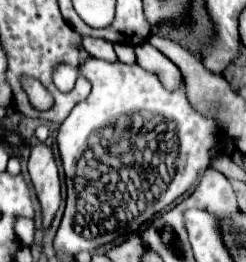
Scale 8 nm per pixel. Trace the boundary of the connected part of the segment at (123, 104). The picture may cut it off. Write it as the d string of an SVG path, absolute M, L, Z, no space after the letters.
M98 58L86 60L86 64L82 64L80 68L72 68L70 64L60 64L54 70L53 82L60 91L69 92L80 74L92 82L92 92L82 104L74 106L70 116L60 124L56 136L66 182L72 182L72 174L76 174L76 158L80 158L84 150L88 150L88 138L92 138L96 130L104 130L104 126L108 126L112 118L120 118L120 114L136 114L136 110L142 110L142 112L160 114L160 120L168 120L178 140L176 174L172 174L172 182L168 182L168 190L164 190L164 194L156 198L156 214L168 208L176 198L186 196L186 192L190 192L198 182L198 176L208 168L210 158L222 150L222 144L218 140L218 124L212 118L198 114L190 106L184 86L180 86L176 92L168 92L152 72L146 72L138 64L132 66L122 62L110 64Z

